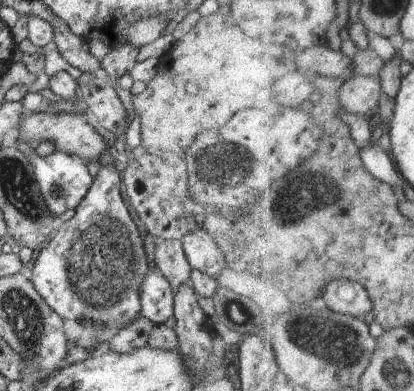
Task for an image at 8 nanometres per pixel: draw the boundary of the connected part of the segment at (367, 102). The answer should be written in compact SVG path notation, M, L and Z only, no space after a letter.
M360 73L346 78L337 91L341 108L349 113L369 113L382 98L380 73Z

